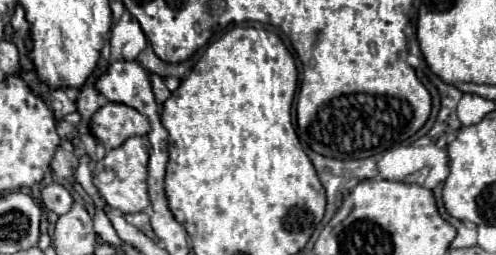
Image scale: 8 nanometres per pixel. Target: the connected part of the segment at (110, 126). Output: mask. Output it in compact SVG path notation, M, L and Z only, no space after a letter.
M107 103L91 119L91 131L107 151L121 147L129 137L147 135L149 129L147 117L123 103Z

